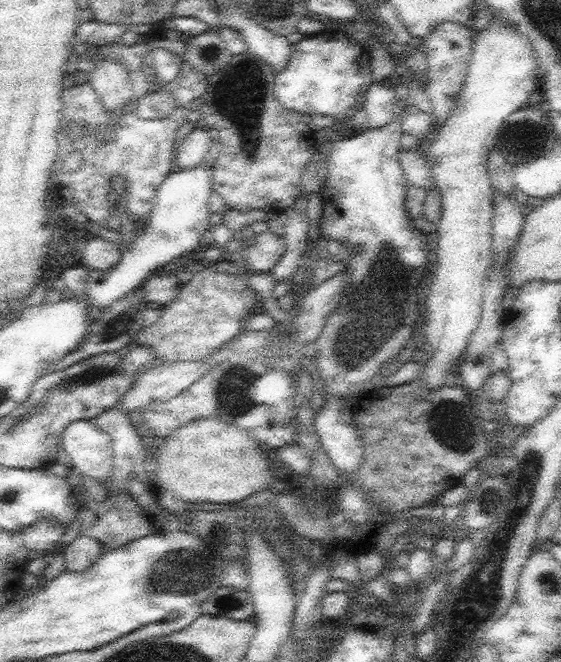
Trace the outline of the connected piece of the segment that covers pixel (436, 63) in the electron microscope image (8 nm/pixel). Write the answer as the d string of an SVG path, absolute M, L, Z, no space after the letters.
M441 22L425 38L424 49L427 54L428 68L424 90L431 100L435 128L442 125L455 109L456 101L465 86L468 65L473 53L474 35L469 25L457 22Z

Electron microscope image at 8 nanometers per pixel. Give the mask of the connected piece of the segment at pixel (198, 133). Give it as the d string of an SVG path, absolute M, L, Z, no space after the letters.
M194 128L188 136L179 142L176 154L175 169L186 170L201 164L211 149L212 139L204 128Z

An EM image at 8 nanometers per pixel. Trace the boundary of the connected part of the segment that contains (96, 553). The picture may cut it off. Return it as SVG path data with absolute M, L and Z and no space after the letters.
M76 537L64 550L64 572L84 572L96 564L104 553L103 544L90 537Z

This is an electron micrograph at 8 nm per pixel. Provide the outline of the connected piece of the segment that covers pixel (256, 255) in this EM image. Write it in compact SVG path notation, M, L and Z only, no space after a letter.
M270 229L262 234L251 236L252 243L247 248L245 256L246 271L270 272L278 264L286 250L283 236L274 234Z

